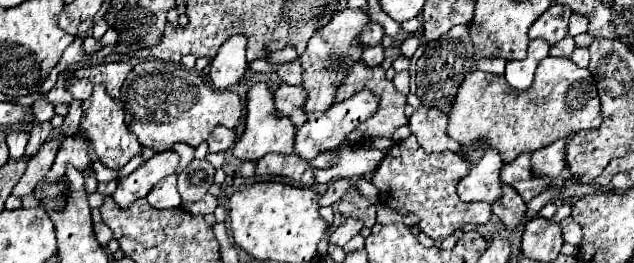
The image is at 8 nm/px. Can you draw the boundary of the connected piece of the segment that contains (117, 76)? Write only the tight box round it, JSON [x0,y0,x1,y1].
[76,62,132,100]

